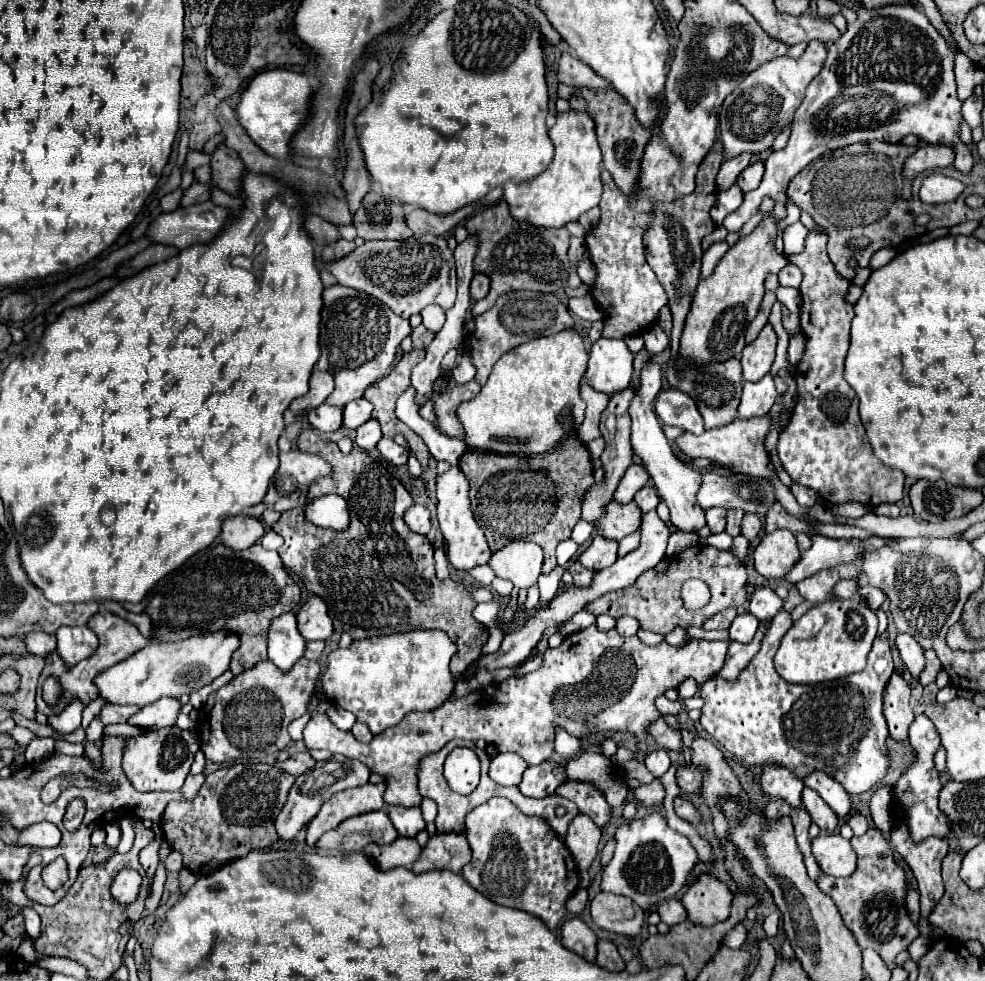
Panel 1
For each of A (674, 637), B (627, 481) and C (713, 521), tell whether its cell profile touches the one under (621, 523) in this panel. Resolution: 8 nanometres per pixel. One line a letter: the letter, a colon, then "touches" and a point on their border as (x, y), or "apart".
A: apart
B: touches (622, 502)
C: apart

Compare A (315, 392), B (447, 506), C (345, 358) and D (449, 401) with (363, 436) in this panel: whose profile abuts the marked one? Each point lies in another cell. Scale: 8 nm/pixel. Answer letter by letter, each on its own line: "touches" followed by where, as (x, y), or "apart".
A: apart
B: apart
C: apart
D: apart

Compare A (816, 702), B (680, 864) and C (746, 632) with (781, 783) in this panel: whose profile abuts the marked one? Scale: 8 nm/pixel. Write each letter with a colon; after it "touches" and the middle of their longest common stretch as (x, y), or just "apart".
A: touches (783, 766)
B: apart
C: apart

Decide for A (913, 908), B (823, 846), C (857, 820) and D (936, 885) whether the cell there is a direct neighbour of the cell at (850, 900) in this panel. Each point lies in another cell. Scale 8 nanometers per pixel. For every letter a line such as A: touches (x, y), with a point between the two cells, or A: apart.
A: touches (906, 908)
B: touches (852, 872)
C: touches (860, 835)
D: touches (891, 847)

